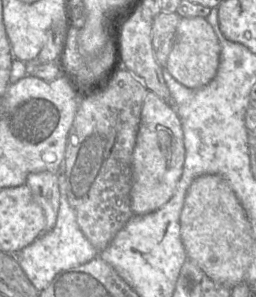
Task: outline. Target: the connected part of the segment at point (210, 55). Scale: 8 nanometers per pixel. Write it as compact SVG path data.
M200 16L181 17L166 61L166 69L176 81L185 87L201 88L215 77L219 66L219 56L218 38L206 18Z

